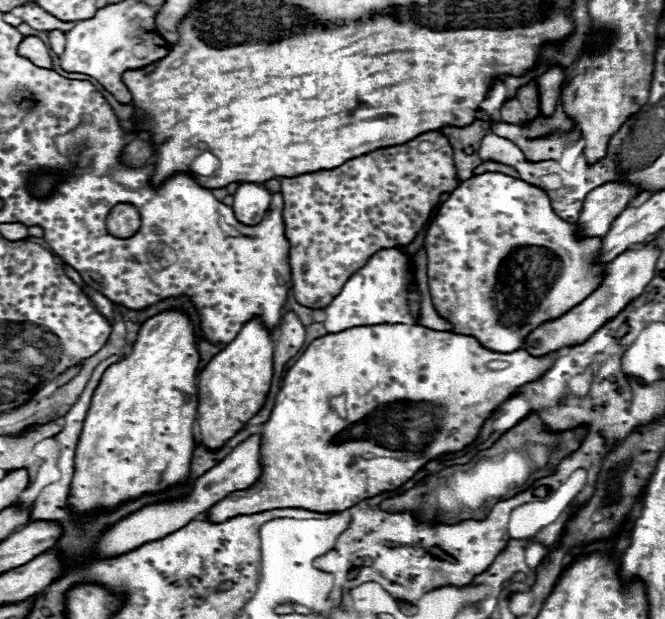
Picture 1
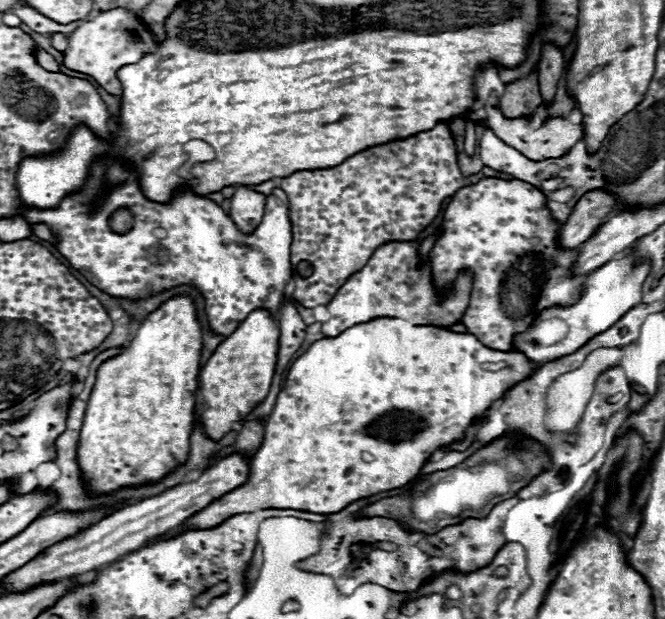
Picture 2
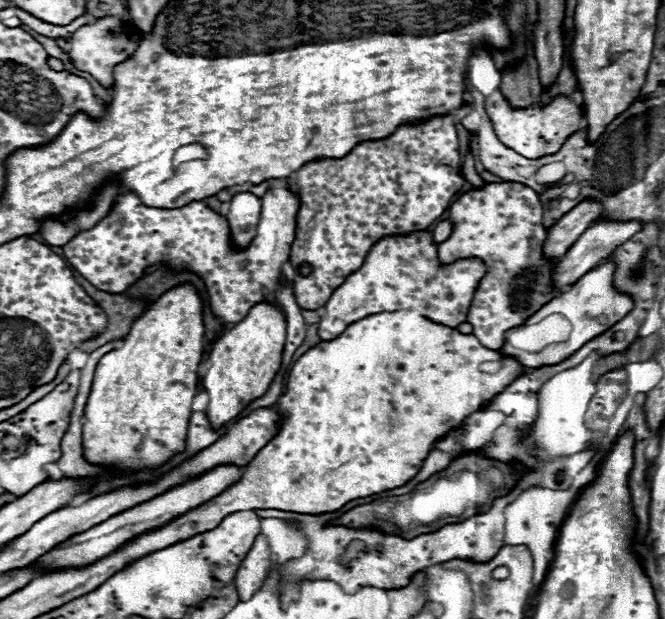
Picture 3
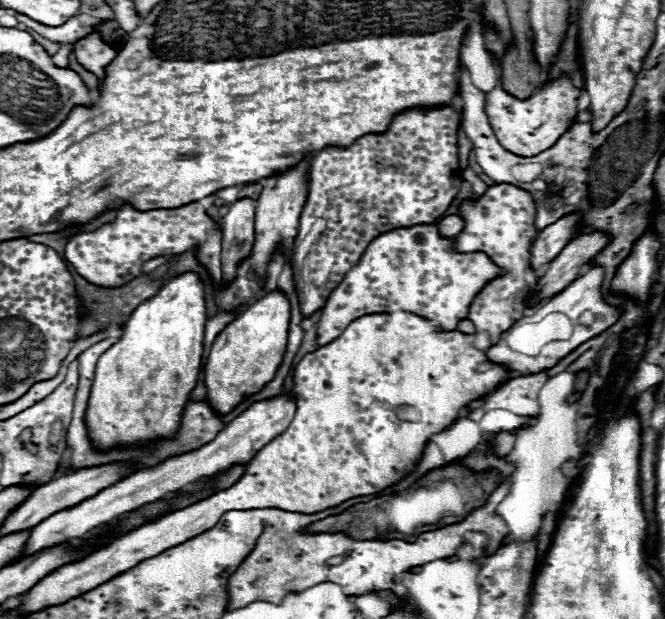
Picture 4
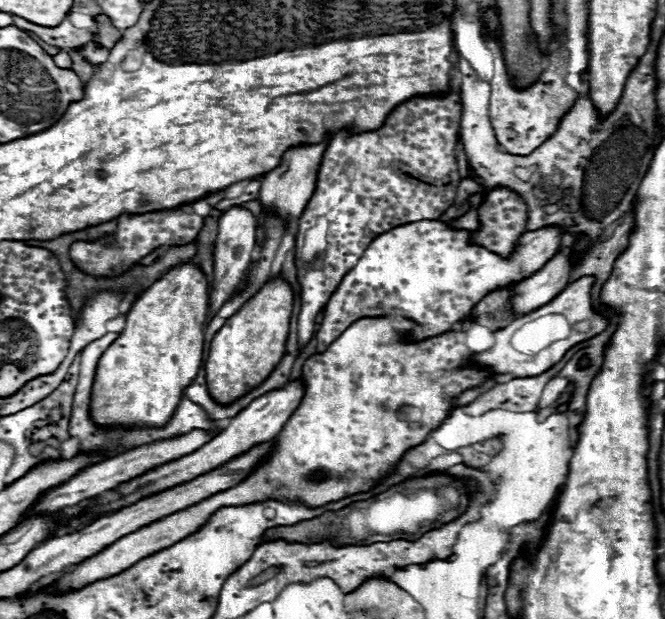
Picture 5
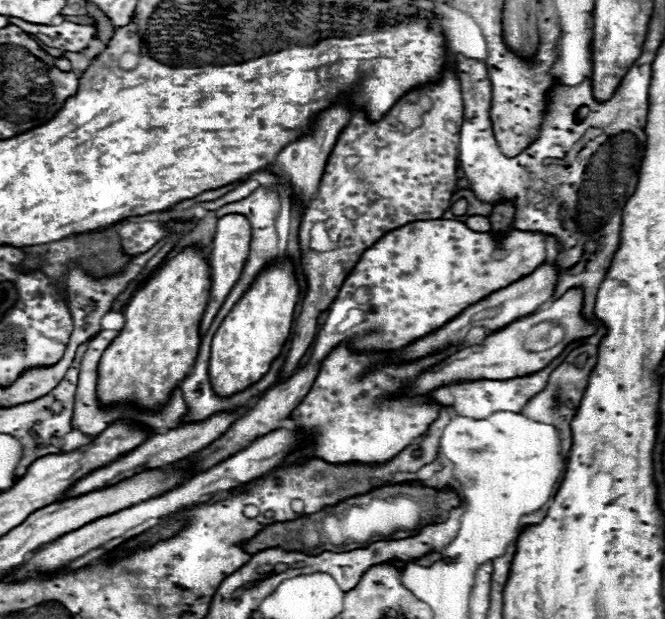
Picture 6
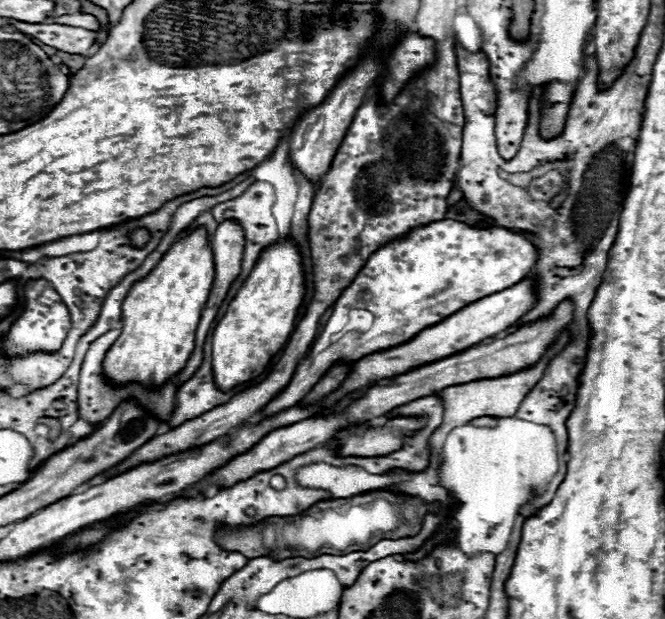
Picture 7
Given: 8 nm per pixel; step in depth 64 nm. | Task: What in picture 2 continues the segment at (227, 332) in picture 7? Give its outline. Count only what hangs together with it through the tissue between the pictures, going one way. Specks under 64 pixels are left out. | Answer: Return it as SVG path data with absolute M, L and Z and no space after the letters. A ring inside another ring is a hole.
M258 308L252 310L248 318L220 342L210 360L204 364L200 370L200 394L208 408L200 414L200 420L212 440L218 442L236 426L236 422L242 422L248 412L266 398L276 372L278 342L280 328L274 316L268 310Z

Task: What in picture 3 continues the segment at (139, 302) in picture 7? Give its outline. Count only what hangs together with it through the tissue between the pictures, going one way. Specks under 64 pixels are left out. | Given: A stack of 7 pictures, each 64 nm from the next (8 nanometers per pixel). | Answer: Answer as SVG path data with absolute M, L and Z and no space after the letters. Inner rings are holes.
M182 282L152 302L130 326L122 346L104 354L96 366L92 392L84 412L84 456L106 468L160 468L172 454L184 450L192 398L198 388L198 366L204 348L202 298L192 282Z

